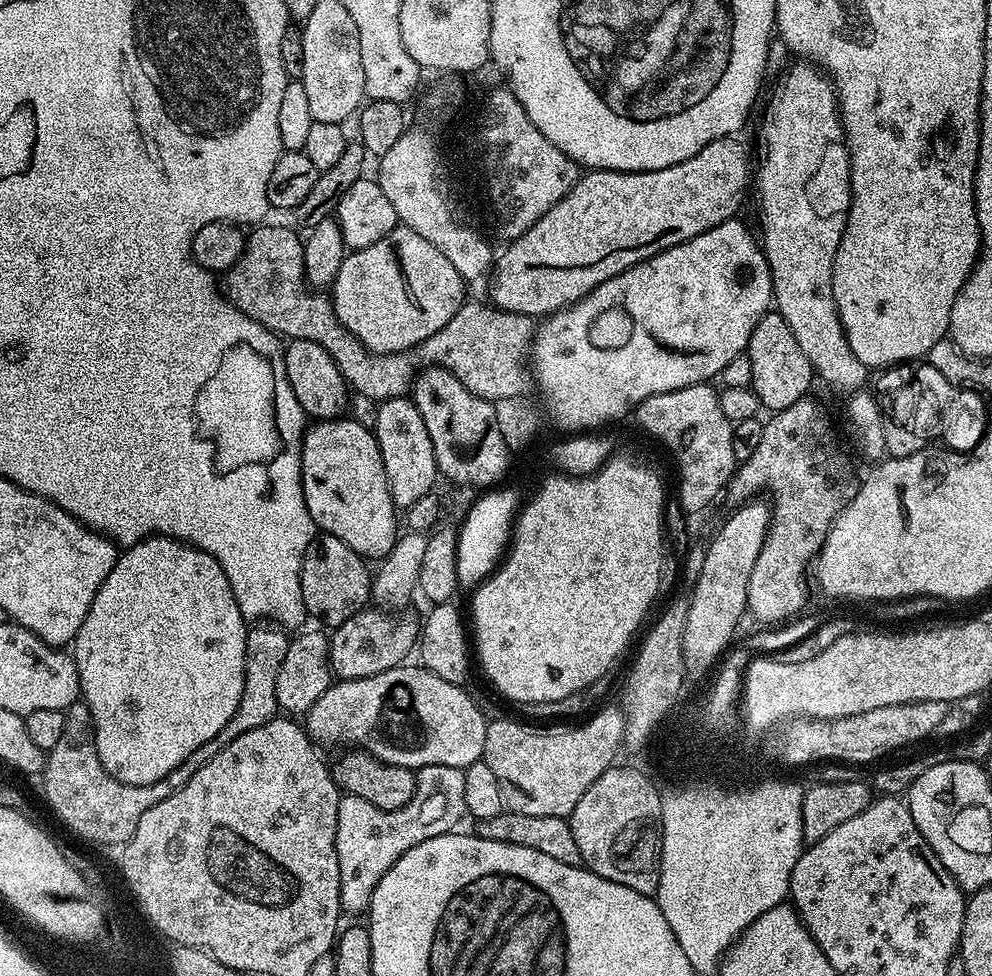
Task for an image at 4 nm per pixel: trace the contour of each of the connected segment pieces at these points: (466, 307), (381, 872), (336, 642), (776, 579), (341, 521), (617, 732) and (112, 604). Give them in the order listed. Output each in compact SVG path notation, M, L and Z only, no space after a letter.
M267 224L251 229L244 245L244 255L238 258L238 262L234 262L234 266L223 277L224 295L235 308L245 312L264 328L269 328L277 336L287 338L289 341L306 339L322 346L337 364L342 378L353 393L361 392L366 399L373 402L403 396L411 389L421 366L445 368L450 374L454 374L454 378L462 382L462 386L466 386L466 390L470 390L470 394L483 400L497 402L516 396L523 397L527 393L530 372L529 369L528 372L524 369L524 355L527 352L529 355L534 344L537 325L533 317L523 316L517 312L501 312L488 302L485 304L466 302L460 307L458 314L454 314L454 318L450 318L450 322L446 322L446 326L438 330L438 334L423 340L416 345L414 351L394 354L370 352L362 346L362 342L358 342L358 338L354 338L354 334L350 334L336 321L336 311L332 308L331 299L323 291L310 290L304 278L304 245L301 237L299 235L296 237L290 229L283 228L280 224Z
M426 766L416 772L414 798L398 810L382 810L366 798L341 795L338 806L338 874L340 875L340 906L345 913L363 913L378 882L414 846L430 838L447 836L460 819L465 819L466 786L461 769L454 766Z
M365 610L354 614L354 618L346 618L336 628L331 629L328 645L328 661L332 667L333 677L342 680L354 678L370 678L370 674L382 674L382 670L401 667L408 656L408 651L415 649L420 634L420 624L408 616L400 616L395 620L387 616L387 611Z
M812 398L786 406L786 410L775 413L771 419L764 424L762 442L758 442L754 454L732 473L726 492L736 502L751 501L764 494L760 492L772 495L772 520L768 523L758 562L754 562L754 574L750 574L748 612L765 620L768 623L765 625L776 626L805 611L810 580L804 577L804 571L807 568L809 571L820 553L832 523L856 497L858 476L856 480L856 472L836 441L836 432L827 414Z
M344 419L322 420L305 431L300 455L302 494L320 532L342 538L359 556L379 562L396 545L398 509L386 482L375 431L369 425Z
M601 707L587 722L577 723L580 724L577 728L567 728L569 725L564 722L541 726L536 722L519 724L516 720L494 720L494 718L488 720L482 759L486 762L486 766L490 766L490 770L494 770L494 778L498 778L498 786L502 790L507 811L565 818L571 816L574 806L578 806L578 798L582 798L582 794L586 794L586 790L594 786L594 782L607 768L613 767L615 760L612 759L624 744L623 711L619 707L603 708Z
M148 536L117 555L114 570L110 570L106 582L102 582L86 614L86 622L82 622L82 630L78 630L74 641L80 694L83 703L88 705L96 727L98 758L102 758L102 766L106 766L111 776L130 786L150 786L182 766L182 762L186 762L186 758L190 758L190 754L194 754L198 746L206 746L206 742L210 742L210 738L214 738L214 734L218 734L218 730L222 730L222 726L226 726L226 722L234 718L234 710L238 710L238 702L242 698L248 629L249 625L234 598L234 590L222 566L218 566L216 559L206 554L206 550L195 548L193 544L176 540L172 536Z

